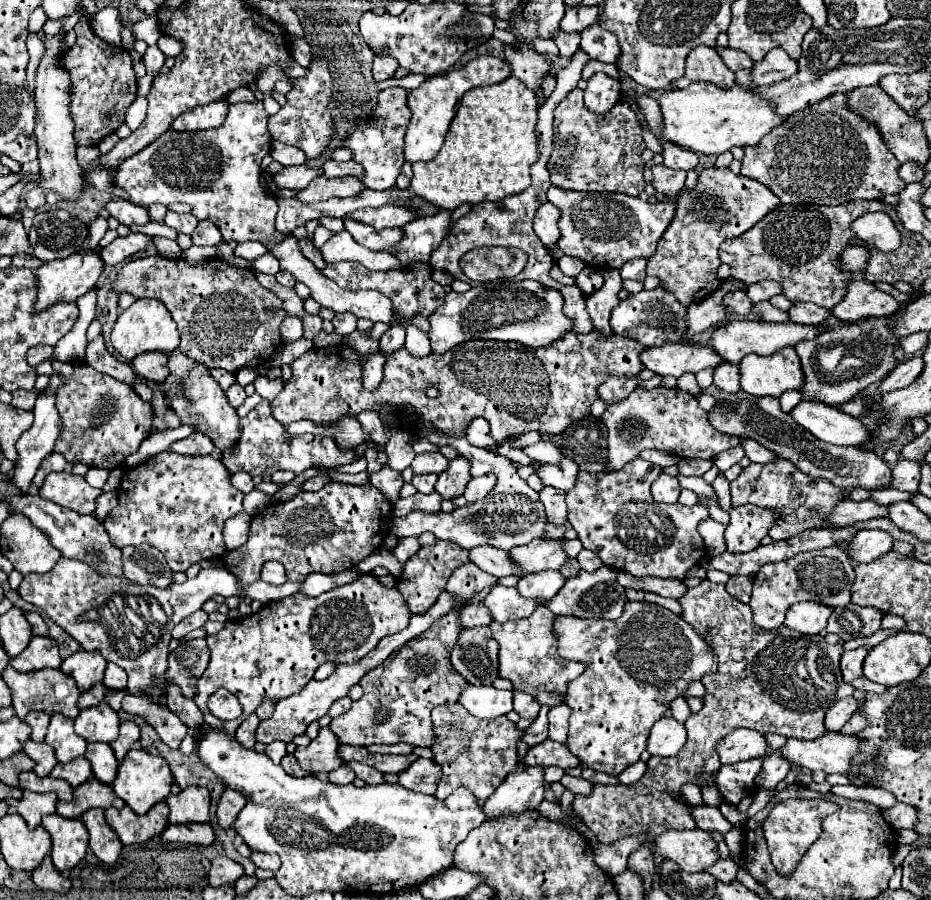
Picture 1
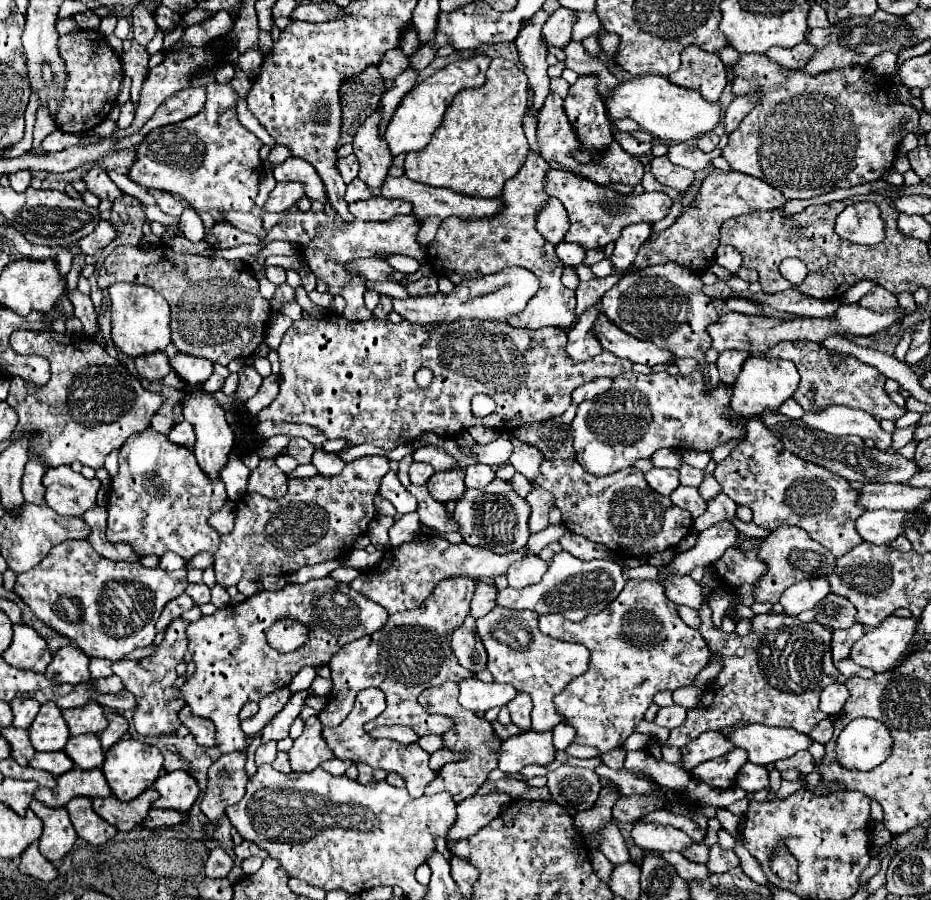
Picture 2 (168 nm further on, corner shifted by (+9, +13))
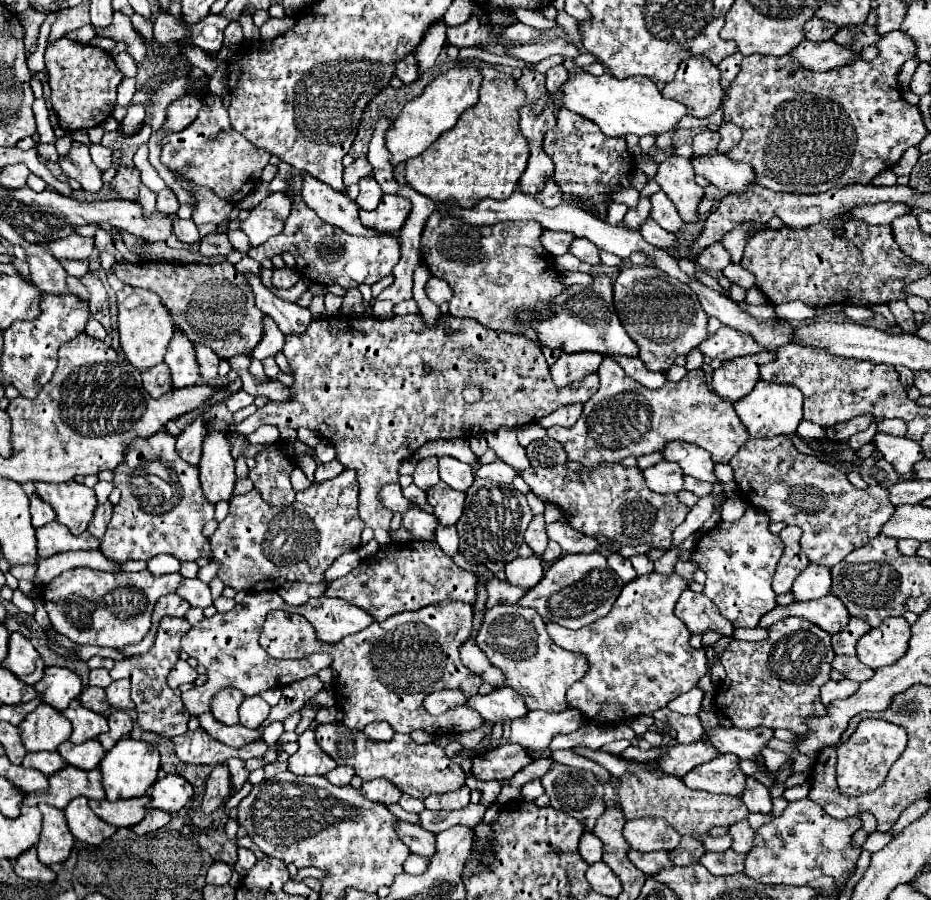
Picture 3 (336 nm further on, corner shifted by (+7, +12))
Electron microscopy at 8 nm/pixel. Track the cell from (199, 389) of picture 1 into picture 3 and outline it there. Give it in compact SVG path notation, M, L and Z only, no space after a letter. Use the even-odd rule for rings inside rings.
M207 430L203 438L203 456L199 462L201 486L205 498L213 504L219 500L231 500L235 476L235 462L231 456L231 444L225 432Z

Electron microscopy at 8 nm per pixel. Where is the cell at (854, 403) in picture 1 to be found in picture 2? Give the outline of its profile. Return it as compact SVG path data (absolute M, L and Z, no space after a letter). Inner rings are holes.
M781 341L771 351L765 353L767 359L791 359L801 375L801 383L793 395L793 399L805 409L805 411L823 411L827 405L845 405L851 409L863 409L879 419L891 419L897 421L905 409L897 407L887 391L885 391L885 375L881 375L875 367L861 363L855 357L837 357L831 355L827 349L823 349L815 341Z

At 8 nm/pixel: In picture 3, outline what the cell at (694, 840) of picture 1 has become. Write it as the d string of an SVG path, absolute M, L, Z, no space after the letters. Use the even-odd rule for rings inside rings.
M637 818L629 820L623 828L623 836L633 850L657 852L675 850L681 836L663 818Z

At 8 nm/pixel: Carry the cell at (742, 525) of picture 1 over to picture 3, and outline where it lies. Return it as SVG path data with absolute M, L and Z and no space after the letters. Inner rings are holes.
M677 560L673 574L659 574L651 572L647 576L637 576L633 582L625 584L617 602L613 604L613 610L605 618L599 618L597 622L581 628L581 630L569 630L555 622L547 624L547 632L551 640L567 650L581 652L589 658L589 672L581 682L575 682L567 690L567 706L581 712L581 716L587 722L593 724L619 724L625 720L631 720L641 714L653 714L655 710L667 706L673 698L679 694L695 688L701 676L707 674L707 654L703 648L693 648L689 644L689 628L675 616L675 602L679 594L689 588L689 582L693 582L693 574L699 570L699 564L689 560Z

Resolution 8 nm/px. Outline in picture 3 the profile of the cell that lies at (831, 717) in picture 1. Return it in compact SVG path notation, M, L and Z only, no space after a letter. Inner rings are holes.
M829 680L829 682L821 688L821 702L823 702L825 706L829 706L829 704L833 704L835 700L849 698L857 688L859 688L859 684L853 682L853 680L841 680L841 682Z

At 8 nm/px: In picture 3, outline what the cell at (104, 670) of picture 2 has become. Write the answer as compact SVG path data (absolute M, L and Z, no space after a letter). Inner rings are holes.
M95 668L95 670L91 670L91 676L89 676L89 684L91 686L101 686L101 688L105 688L105 686L109 686L113 682L113 678L109 676L109 670L105 670L105 668Z

